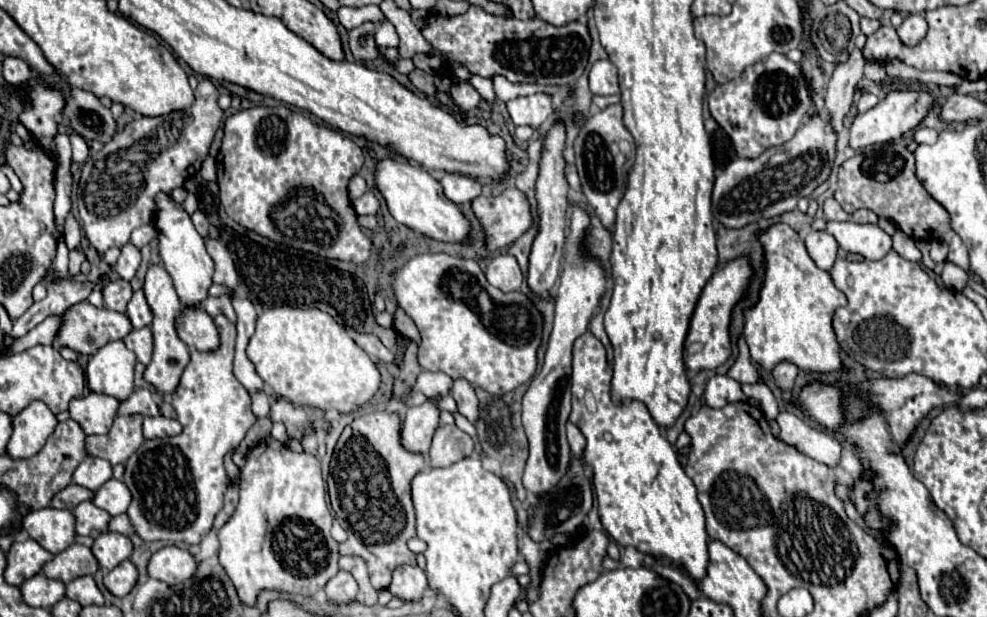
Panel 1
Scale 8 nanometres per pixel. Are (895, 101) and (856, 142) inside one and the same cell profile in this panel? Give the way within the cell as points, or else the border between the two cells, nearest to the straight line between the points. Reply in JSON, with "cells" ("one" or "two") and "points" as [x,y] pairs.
{"cells":"one","points":[[890,104],[870,137]]}

